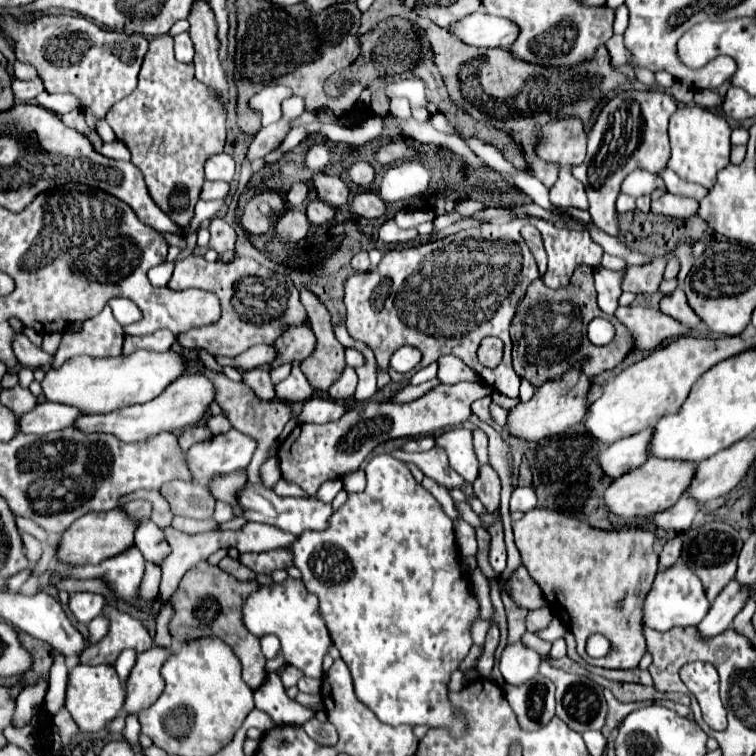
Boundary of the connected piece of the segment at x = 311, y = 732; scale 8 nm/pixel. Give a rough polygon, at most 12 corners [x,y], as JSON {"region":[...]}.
{"region":[[309,719],[303,725],[313,741],[331,747],[339,739],[331,723]]}

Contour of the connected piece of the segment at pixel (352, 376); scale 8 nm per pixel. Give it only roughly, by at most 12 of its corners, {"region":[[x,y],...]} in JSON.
{"region":[[345,367],[341,377],[327,389],[333,399],[353,397],[357,373]]}

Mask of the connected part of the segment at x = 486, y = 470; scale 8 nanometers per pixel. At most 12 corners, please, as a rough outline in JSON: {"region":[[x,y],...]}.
{"region":[[481,465],[473,491],[487,513],[499,511],[501,479],[491,465]]}

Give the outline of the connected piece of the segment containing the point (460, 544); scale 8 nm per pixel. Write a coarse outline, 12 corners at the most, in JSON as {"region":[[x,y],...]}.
{"region":[[463,519],[453,529],[459,553],[475,556],[475,529]]}

